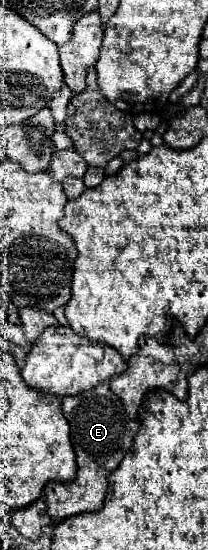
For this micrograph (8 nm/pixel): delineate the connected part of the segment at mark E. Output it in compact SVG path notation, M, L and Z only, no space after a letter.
M102 383L78 397L64 397L62 411L72 427L72 445L76 451L78 475L72 483L48 483L44 489L46 511L50 515L50 525L60 523L60 519L74 517L78 513L92 513L104 507L106 487L110 473L120 465L124 455L134 443L134 435L140 429L140 423L130 419L122 409L122 401L110 393L108 385Z

